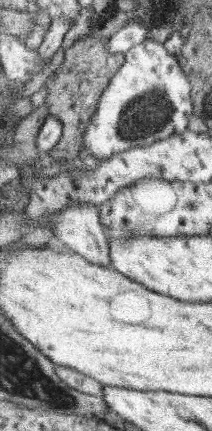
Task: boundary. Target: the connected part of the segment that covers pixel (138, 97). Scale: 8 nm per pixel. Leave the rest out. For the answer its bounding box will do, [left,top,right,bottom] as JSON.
[84,39,194,164]

